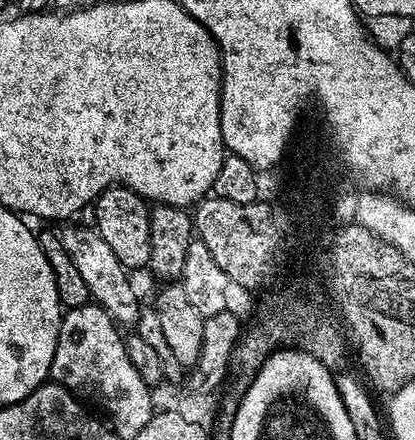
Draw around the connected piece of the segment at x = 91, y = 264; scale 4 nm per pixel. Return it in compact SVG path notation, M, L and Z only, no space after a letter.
M77 223L63 224L57 234L64 243L72 263L76 263L76 271L80 271L84 283L88 283L91 298L101 305L119 326L137 326L140 312L138 293L130 282L131 274L122 266L120 259L116 259L112 247L108 247L107 241L104 240L104 235L100 235L97 229L89 225Z

